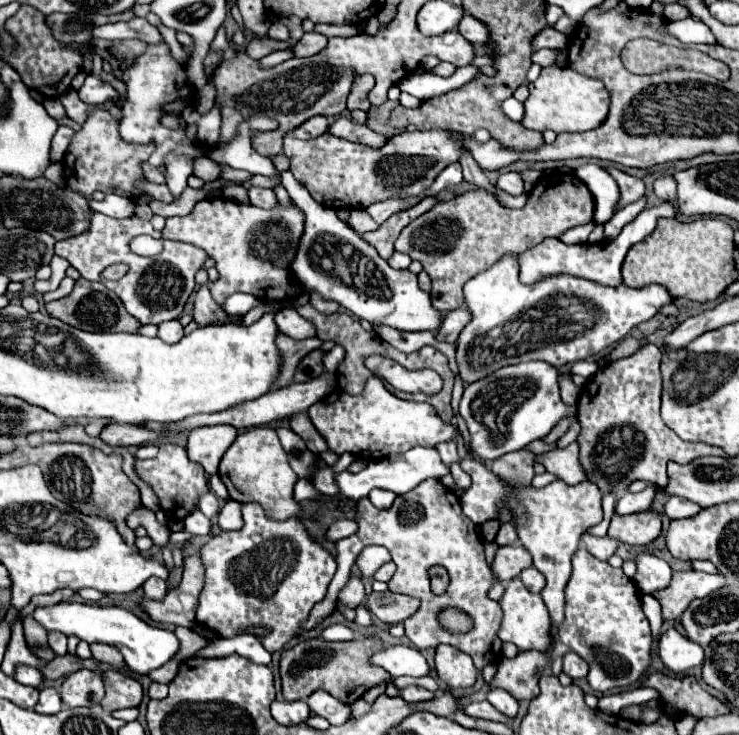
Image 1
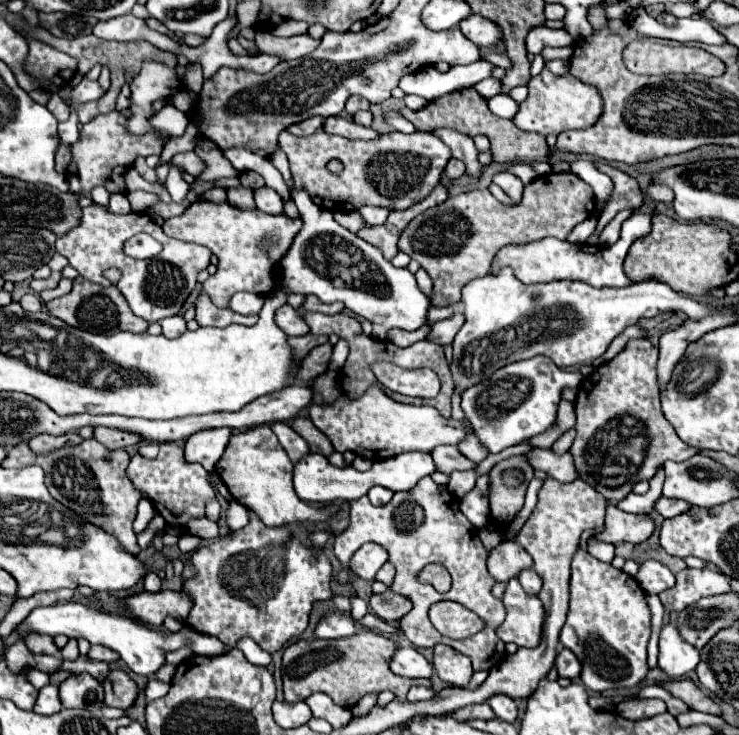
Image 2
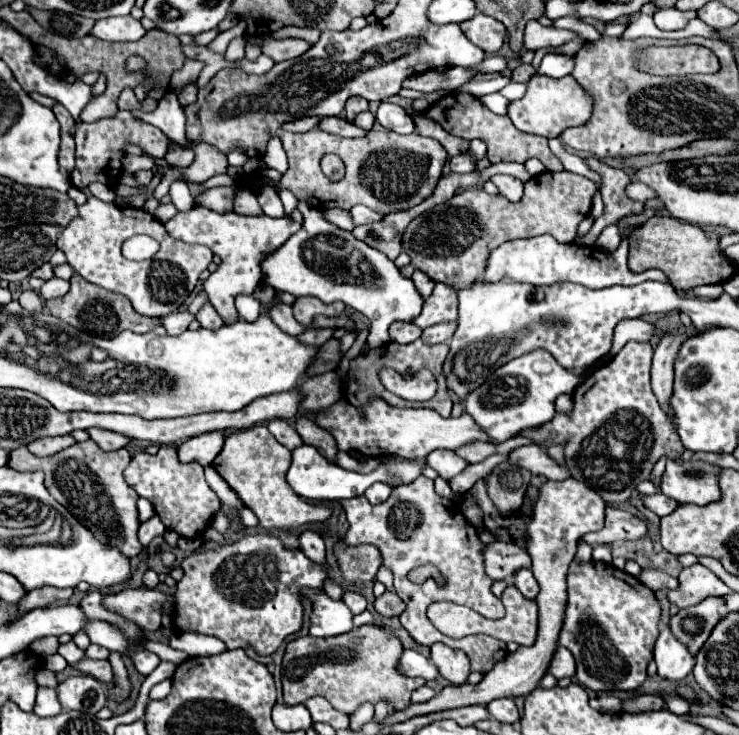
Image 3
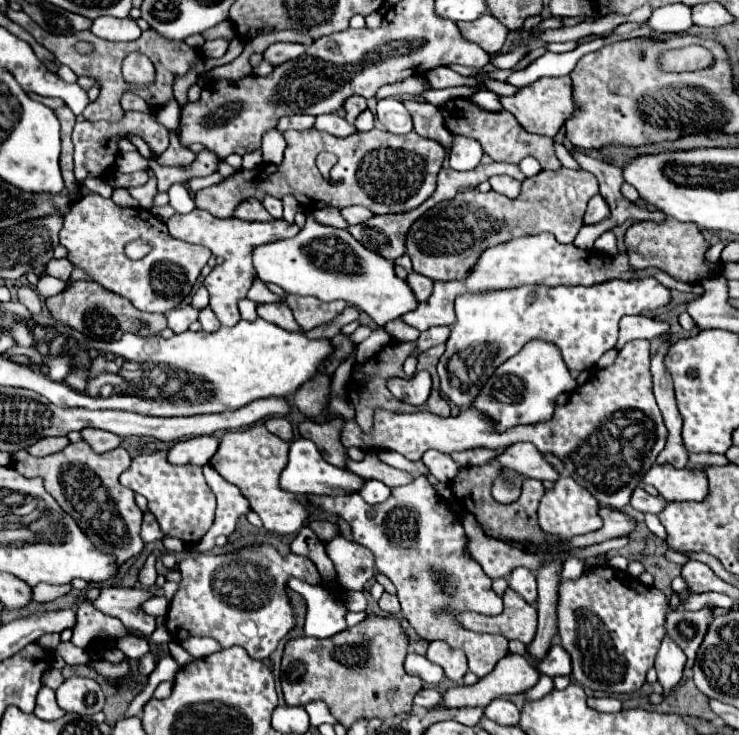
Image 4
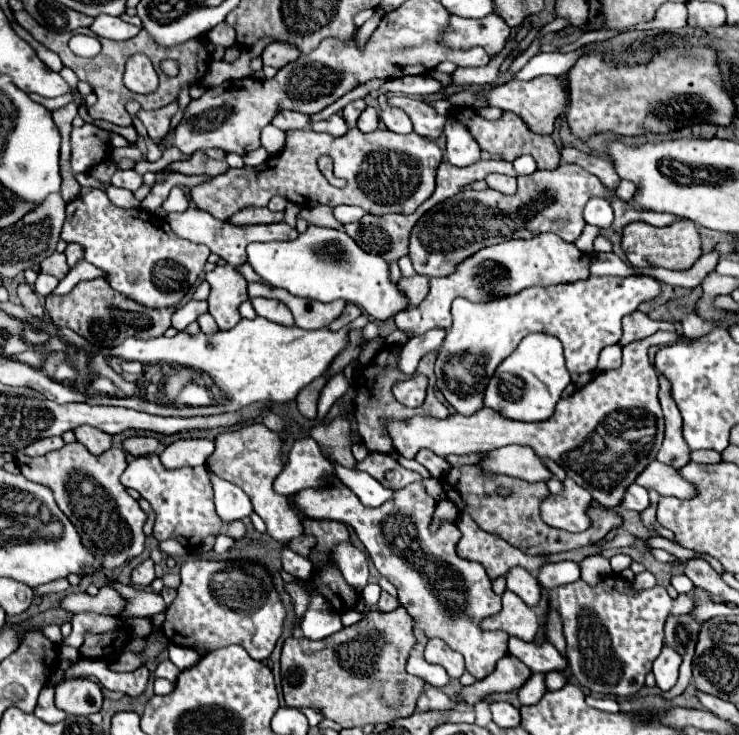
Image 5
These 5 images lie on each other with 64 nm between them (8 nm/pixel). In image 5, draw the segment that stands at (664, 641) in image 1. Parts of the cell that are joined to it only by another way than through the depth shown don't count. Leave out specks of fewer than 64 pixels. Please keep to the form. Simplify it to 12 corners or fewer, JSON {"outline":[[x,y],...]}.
{"outline":[[662,648],[654,660],[656,686],[668,692],[678,680],[682,658]]}

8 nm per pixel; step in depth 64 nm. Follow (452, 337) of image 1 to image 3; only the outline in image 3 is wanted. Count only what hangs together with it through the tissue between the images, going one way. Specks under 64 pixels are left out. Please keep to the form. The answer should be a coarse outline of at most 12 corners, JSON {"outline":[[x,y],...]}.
{"outline":[[456,322],[436,324],[424,330],[424,344],[448,342]]}

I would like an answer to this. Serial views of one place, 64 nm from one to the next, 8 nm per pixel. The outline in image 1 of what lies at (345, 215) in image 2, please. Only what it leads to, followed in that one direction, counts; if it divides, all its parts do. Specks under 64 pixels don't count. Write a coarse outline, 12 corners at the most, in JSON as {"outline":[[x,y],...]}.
{"outline":[[350,210],[346,224],[358,234],[376,230],[378,224],[364,210]]}

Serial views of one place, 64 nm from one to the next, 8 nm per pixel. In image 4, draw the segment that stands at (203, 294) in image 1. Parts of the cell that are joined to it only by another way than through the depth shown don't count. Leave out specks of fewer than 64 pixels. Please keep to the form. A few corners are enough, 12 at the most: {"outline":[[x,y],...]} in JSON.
{"outline":[[210,308],[200,312],[198,322],[202,330],[214,332],[220,328]]}

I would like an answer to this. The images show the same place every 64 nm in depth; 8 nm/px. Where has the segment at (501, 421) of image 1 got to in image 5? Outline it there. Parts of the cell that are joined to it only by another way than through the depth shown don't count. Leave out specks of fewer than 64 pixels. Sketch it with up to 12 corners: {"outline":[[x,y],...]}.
{"outline":[[528,334],[488,382],[484,406],[540,422],[570,384],[562,344]]}

